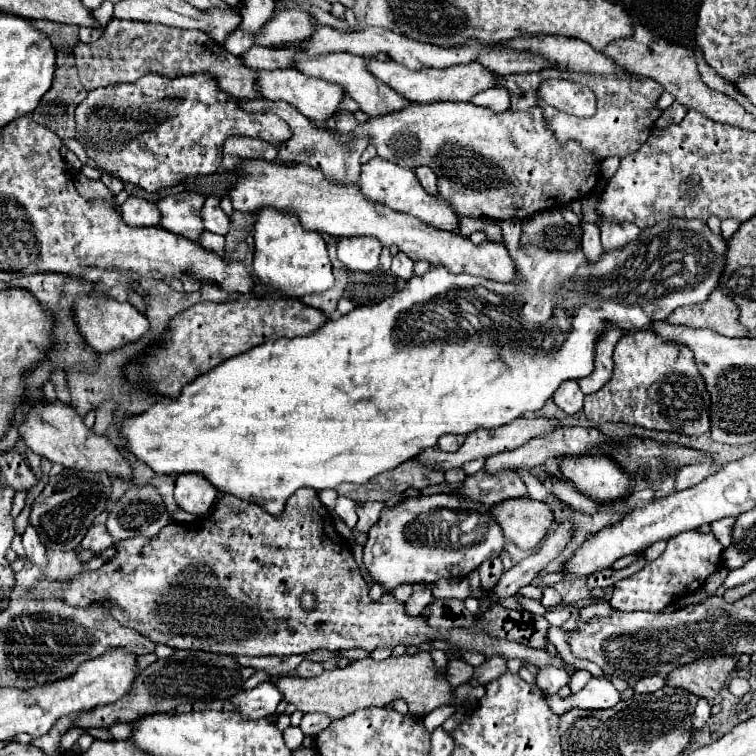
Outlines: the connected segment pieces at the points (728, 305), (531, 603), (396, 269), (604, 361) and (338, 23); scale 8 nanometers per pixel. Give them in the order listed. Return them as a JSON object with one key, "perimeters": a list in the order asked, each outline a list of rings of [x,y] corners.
{"perimeters":[[[[715,290],[713,298],[701,306],[677,308],[667,318],[667,322],[673,326],[709,328],[729,338],[745,338],[749,334],[747,328],[739,322],[739,306],[721,290]]],[[[519,593],[516,594],[516,598],[521,606],[531,614],[539,616],[543,616],[545,614],[545,607],[541,604],[540,600],[529,599]]],[[[395,254],[393,264],[391,264],[391,272],[403,280],[409,280],[413,276],[413,260],[405,254]]],[[[609,330],[609,334],[601,338],[601,346],[597,346],[597,370],[589,378],[577,380],[583,394],[593,394],[601,390],[613,378],[613,358],[611,356],[613,356],[613,350],[619,338],[621,334],[617,334],[617,330]]],[[[311,6],[309,12],[320,22],[322,25],[331,26],[333,28],[345,31],[352,32],[357,30],[356,27],[350,27],[345,20],[338,20],[332,14],[324,12],[322,9]]]]}

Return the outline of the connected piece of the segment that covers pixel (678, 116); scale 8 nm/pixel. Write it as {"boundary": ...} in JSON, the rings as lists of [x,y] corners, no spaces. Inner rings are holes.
{"boundary":[[[675,102],[673,106],[669,106],[667,110],[663,110],[661,118],[657,120],[657,128],[665,128],[665,126],[671,126],[671,124],[679,124],[687,114],[687,108],[679,102]]]}

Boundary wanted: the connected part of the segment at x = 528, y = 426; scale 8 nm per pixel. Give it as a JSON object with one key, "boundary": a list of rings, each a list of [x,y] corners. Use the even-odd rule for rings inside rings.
{"boundary":[[[517,418],[517,420],[509,422],[509,424],[499,426],[499,428],[493,428],[493,430],[475,430],[473,434],[467,436],[465,446],[461,446],[461,450],[457,450],[457,452],[453,452],[453,454],[449,454],[449,452],[439,452],[437,448],[427,450],[425,454],[421,454],[421,462],[437,462],[437,466],[441,466],[441,470],[459,468],[459,466],[463,466],[463,464],[469,462],[469,460],[477,460],[477,458],[483,458],[483,456],[487,458],[487,456],[493,456],[493,454],[499,454],[499,452],[515,450],[515,448],[519,448],[521,444],[529,442],[531,438],[551,432],[553,428],[559,428],[555,420],[545,420],[545,418],[537,418],[537,420]]]}

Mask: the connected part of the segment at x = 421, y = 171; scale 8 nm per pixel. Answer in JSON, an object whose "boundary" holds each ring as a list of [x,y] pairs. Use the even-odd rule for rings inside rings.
{"boundary":[[[419,166],[419,168],[415,168],[413,172],[415,172],[415,176],[419,178],[421,186],[423,186],[429,194],[433,194],[433,196],[439,194],[439,192],[437,192],[437,176],[433,174],[433,170],[429,170],[427,166]]]}

